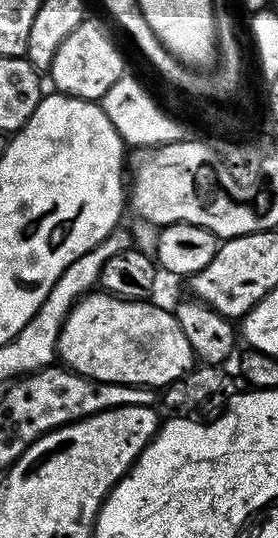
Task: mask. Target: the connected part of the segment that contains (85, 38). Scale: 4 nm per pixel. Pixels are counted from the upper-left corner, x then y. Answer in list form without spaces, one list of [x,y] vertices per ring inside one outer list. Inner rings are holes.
[[[86,19],[58,47],[58,55],[54,55],[54,63],[50,76],[55,92],[64,93],[68,97],[77,97],[83,101],[99,102],[110,87],[126,73],[124,57],[118,46],[112,42],[112,37],[92,19]]]

